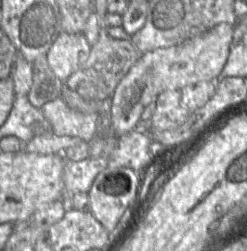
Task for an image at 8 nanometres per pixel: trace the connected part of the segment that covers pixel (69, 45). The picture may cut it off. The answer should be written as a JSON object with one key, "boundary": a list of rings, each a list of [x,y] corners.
{"boundary":[[[61,32],[46,54],[49,67],[64,83],[86,62],[91,47],[82,33]]]}

